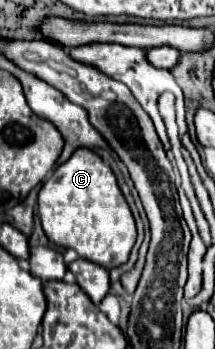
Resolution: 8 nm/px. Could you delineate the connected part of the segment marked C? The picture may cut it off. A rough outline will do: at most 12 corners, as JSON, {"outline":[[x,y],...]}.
{"outline":[[90,149],[44,181],[54,245],[106,269],[126,263],[134,217]]}

